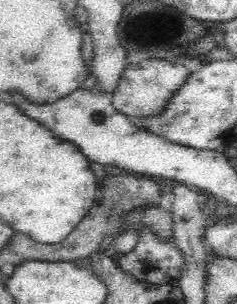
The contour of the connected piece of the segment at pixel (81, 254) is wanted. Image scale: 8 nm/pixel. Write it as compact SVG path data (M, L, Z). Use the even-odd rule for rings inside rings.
M126 173L105 175L97 179L97 191L99 191L99 197L93 201L89 213L81 219L81 223L73 229L73 233L57 245L41 245L27 237L25 239L25 261L75 261L75 259L85 259L99 251L112 254L115 239L131 227L131 223L127 223L129 221L127 217L131 217L131 213L143 215L143 211L151 207L161 209L161 200L166 199L159 183L151 179L129 177Z

